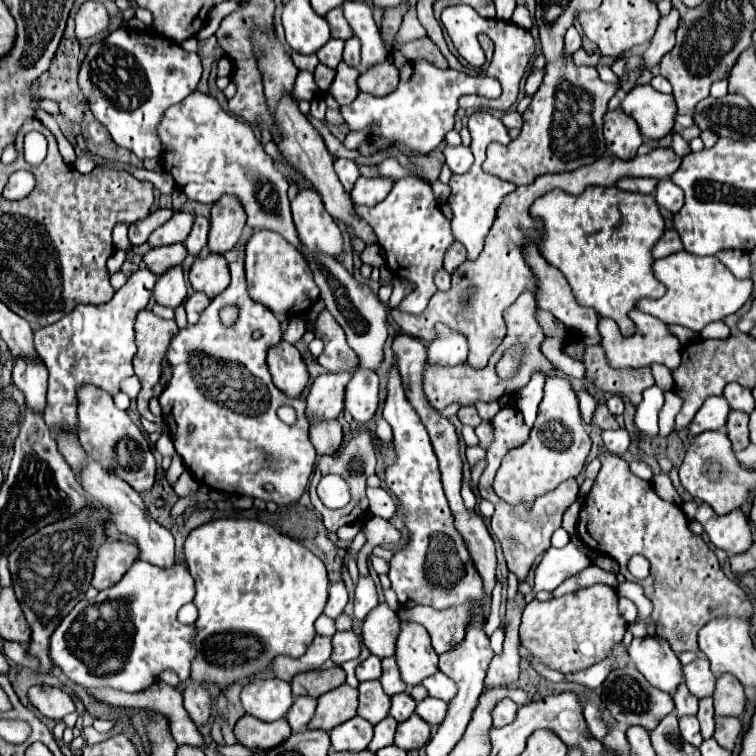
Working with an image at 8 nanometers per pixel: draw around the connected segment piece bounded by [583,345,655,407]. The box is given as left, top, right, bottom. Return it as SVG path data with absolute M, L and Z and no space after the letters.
M585 345L583 351L585 379L593 385L595 391L609 391L613 395L627 397L631 405L637 407L641 403L641 393L655 385L651 367L613 369L607 365L601 345Z

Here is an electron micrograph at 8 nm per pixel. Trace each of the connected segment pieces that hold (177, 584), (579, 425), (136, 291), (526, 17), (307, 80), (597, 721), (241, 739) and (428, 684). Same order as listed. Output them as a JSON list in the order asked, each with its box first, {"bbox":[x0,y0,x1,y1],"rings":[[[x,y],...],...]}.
[{"bbox":[51,559,197,693],"rings":[[[139,559],[133,563],[129,573],[125,573],[117,585],[99,591],[99,595],[91,601],[87,599],[79,601],[73,607],[73,611],[61,621],[61,625],[55,629],[51,637],[53,663],[61,667],[67,679],[71,679],[73,683],[85,689],[111,687],[119,691],[137,693],[159,681],[159,675],[167,669],[175,671],[179,675],[179,681],[185,683],[191,679],[191,663],[197,657],[197,649],[193,641],[195,625],[179,623],[177,611],[185,603],[193,601],[193,597],[195,597],[193,577],[185,567],[175,565],[173,569],[165,571]]]},{"bbox":[493,377,591,505],"rings":[[[547,377],[545,395],[539,405],[537,421],[531,429],[531,437],[525,445],[521,445],[519,449],[511,449],[505,455],[493,481],[493,489],[511,505],[521,501],[529,505],[537,495],[543,495],[555,489],[559,483],[577,477],[585,467],[589,449],[591,439],[579,415],[579,401],[571,389],[571,383],[563,377]]]},{"bbox":[35,269,157,435],"rings":[[[147,269],[135,271],[105,305],[77,305],[53,325],[35,331],[35,351],[45,361],[49,377],[45,423],[53,435],[77,429],[77,389],[93,383],[109,395],[119,393],[123,379],[135,375],[131,359],[135,347],[135,317],[147,307],[157,277]]]},{"bbox":[511,5,531,29],"rings":[[[517,5],[511,21],[517,23],[519,27],[523,27],[523,29],[531,29],[531,15],[527,11],[527,7],[523,7],[523,5]]]},{"bbox":[295,71,317,101],"rings":[[[299,71],[297,81],[295,81],[295,97],[297,101],[311,101],[317,95],[317,85],[313,79],[313,73],[307,71]]]},{"bbox":[583,703,609,741],"rings":[[[585,703],[585,705],[583,705],[583,715],[585,715],[585,721],[587,721],[589,733],[591,733],[595,739],[601,741],[601,739],[607,735],[609,725],[603,721],[601,713],[597,711],[597,707],[591,705],[591,703]]]},{"bbox":[233,715,291,753],"rings":[[[243,715],[235,723],[233,733],[235,733],[237,743],[251,749],[253,753],[259,753],[259,751],[267,751],[281,745],[291,735],[291,729],[289,729],[287,719],[265,723],[257,717]]]},{"bbox":[423,671,457,703],"rings":[[[441,671],[431,675],[431,677],[427,677],[423,681],[423,685],[425,685],[425,689],[429,691],[431,697],[443,699],[445,703],[449,703],[457,693],[457,683],[451,681],[451,677],[445,677],[445,673],[441,673]]]}]

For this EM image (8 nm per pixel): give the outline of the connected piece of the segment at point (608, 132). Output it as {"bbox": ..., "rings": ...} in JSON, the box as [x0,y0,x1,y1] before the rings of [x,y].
{"bbox":[603,109,643,159],"rings":[[[621,109],[605,113],[603,135],[605,135],[609,149],[619,159],[635,157],[639,145],[643,143],[641,131],[637,129],[637,123],[633,121],[633,117],[625,115]]]}

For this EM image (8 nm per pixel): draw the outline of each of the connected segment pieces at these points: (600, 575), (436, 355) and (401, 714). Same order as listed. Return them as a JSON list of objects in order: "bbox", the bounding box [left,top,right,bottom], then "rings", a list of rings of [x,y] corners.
[{"bbox":[553,565,619,597],"rings":[[[589,565],[589,567],[585,567],[581,573],[569,577],[565,583],[561,583],[561,585],[553,591],[553,597],[561,597],[561,595],[565,595],[565,593],[573,593],[573,591],[577,591],[577,589],[581,589],[581,587],[589,587],[589,585],[595,585],[595,583],[605,583],[605,585],[609,585],[609,587],[613,587],[613,589],[617,589],[617,585],[619,585],[619,583],[617,583],[617,577],[615,577],[613,573],[607,573],[607,571],[599,569],[597,565]]]},{"bbox":[427,325,469,367],"rings":[[[437,325],[437,331],[439,331],[439,339],[435,339],[427,349],[427,355],[429,355],[427,367],[465,363],[467,351],[469,351],[465,337],[443,325]]]},{"bbox":[389,693,417,723],"rings":[[[409,693],[393,695],[391,697],[391,711],[389,711],[389,715],[395,717],[399,723],[403,723],[403,721],[407,721],[413,715],[415,705],[417,703],[413,701],[413,697],[409,697]]]}]

